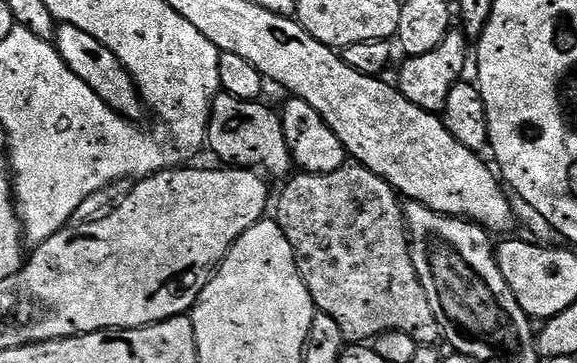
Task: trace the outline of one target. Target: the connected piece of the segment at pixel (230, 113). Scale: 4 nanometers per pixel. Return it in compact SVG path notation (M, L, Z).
M227 94L214 97L212 113L208 118L206 148L225 165L259 170L269 177L287 177L294 168L281 113L267 108L260 100L243 100Z

